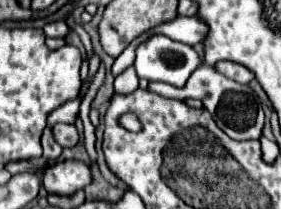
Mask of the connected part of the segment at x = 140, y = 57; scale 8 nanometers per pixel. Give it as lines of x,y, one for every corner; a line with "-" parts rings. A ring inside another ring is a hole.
152,35
136,47
134,69
138,77
184,87
192,71
200,65
198,53
184,43
164,35

